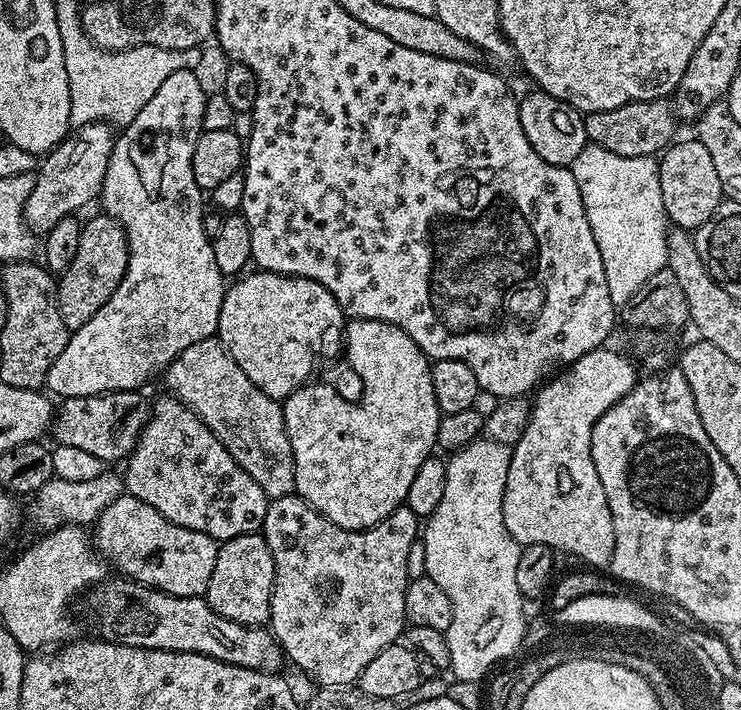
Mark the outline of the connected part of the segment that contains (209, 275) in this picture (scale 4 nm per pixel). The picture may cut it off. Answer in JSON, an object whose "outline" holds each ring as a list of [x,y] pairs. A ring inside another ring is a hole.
{"outline":[[[178,70],[178,74],[170,74],[170,78],[166,78],[166,82],[162,82],[162,86],[158,86],[154,98],[150,98],[150,102],[146,102],[146,106],[142,106],[142,110],[138,110],[138,114],[129,124],[123,125],[121,132],[124,133],[121,136],[119,133],[115,137],[110,154],[110,166],[106,166],[106,178],[100,187],[98,204],[104,207],[101,209],[107,215],[113,216],[124,227],[124,233],[128,239],[126,274],[122,278],[122,282],[118,282],[118,290],[114,290],[114,294],[110,294],[110,298],[102,306],[102,310],[98,310],[98,314],[94,314],[94,318],[90,318],[90,322],[86,322],[80,328],[75,329],[66,342],[66,350],[62,350],[62,354],[58,354],[58,358],[54,358],[54,366],[50,366],[46,385],[47,391],[53,397],[97,396],[103,392],[134,392],[143,389],[143,384],[147,380],[154,379],[159,372],[161,375],[172,361],[178,359],[182,350],[194,346],[194,342],[210,340],[217,335],[216,327],[224,301],[226,278],[218,270],[218,262],[214,262],[211,240],[208,240],[206,234],[203,233],[206,196],[194,178],[194,166],[192,165],[196,143],[202,131],[202,114],[204,113],[204,101],[206,99],[204,84],[196,75],[197,73],[193,70]]]}

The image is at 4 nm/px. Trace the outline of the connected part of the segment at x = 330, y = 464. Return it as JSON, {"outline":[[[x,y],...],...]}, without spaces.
{"outline":[[[377,320],[347,321],[343,351],[364,383],[360,404],[351,404],[328,384],[309,382],[282,402],[294,454],[295,495],[346,530],[373,528],[401,507],[418,466],[433,455],[442,415],[434,398],[432,365],[398,326]]]}

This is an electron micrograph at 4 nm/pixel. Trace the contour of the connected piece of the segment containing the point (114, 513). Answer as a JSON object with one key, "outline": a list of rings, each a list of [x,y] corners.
{"outline":[[[121,494],[97,517],[94,547],[121,577],[171,596],[204,596],[210,574],[214,574],[214,562],[218,562],[220,544],[198,530],[186,530],[186,526],[162,518],[154,506]]]}

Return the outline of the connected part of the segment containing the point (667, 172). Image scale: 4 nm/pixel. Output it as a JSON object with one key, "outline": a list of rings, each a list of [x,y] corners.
{"outline":[[[698,138],[691,139],[670,144],[658,162],[664,212],[675,227],[685,230],[695,230],[707,222],[724,200],[714,158]]]}

